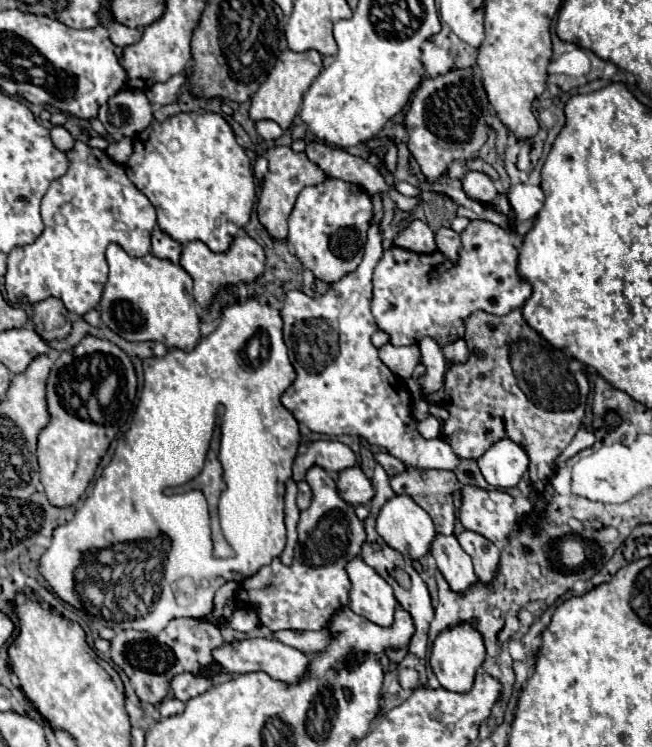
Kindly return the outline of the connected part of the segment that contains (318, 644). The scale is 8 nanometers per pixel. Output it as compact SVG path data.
M321 628L317 632L299 632L299 630L281 630L281 632L273 632L273 638L301 650L303 654L315 654L325 650L325 646L329 644L329 640L333 638L327 628Z

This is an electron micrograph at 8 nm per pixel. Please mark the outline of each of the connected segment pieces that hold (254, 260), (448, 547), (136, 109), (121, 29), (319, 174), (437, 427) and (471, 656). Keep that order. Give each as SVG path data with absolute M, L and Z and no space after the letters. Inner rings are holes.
M237 234L229 248L225 252L211 252L201 240L193 240L183 244L181 250L181 260L179 264L191 274L195 280L193 286L193 296L201 308L207 308L209 302L213 300L215 292L225 286L225 284L239 284L239 282L253 282L263 274L263 264L265 264L265 252L261 246L247 234Z
M437 534L431 544L431 554L435 556L439 570L455 592L465 592L471 584L477 582L469 554L461 552L455 536Z
M123 88L99 108L99 120L111 136L135 136L151 124L153 110L143 90Z
M107 16L107 30L109 30L111 42L115 46L129 46L129 44L135 44L141 38L141 30L127 28L127 26L119 24L119 22L115 22L111 16Z
M273 146L273 148L269 148L265 158L269 162L269 172L265 176L265 184L263 184L263 190L261 190L261 196L259 196L257 214L259 214L261 224L269 230L269 234L273 238L287 238L287 218L289 218L289 214L293 210L295 198L299 196L299 192L305 186L319 184L327 176L317 164L311 164L311 160L305 156L305 152L295 154L287 146Z
M429 416L427 420L418 421L417 428L419 428L419 434L423 438L437 438L441 432L441 424L437 422L435 416Z
M457 622L449 628L445 628L437 640L433 642L431 648L431 668L437 674L439 682L443 688L451 690L451 692L469 692L473 686L473 678L477 668L483 664L485 660L485 644L483 644L483 636L481 632L471 626L469 622Z

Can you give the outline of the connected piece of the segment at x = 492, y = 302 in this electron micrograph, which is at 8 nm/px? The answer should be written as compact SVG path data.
M471 220L469 226L461 232L461 252L457 264L449 262L439 250L431 254L417 254L397 246L385 250L373 274L373 286L375 290L371 300L371 312L377 328L389 334L389 342L393 346L417 344L421 338L429 336L437 340L441 348L445 348L445 344L451 344L457 338L463 338L465 320L469 314L477 310L495 316L509 314L513 308L521 308L533 292L531 284L517 274L517 248L511 244L509 234L501 226L487 220Z

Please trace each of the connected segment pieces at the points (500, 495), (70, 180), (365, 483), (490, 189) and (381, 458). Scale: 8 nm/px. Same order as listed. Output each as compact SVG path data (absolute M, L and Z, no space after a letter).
M467 484L461 488L459 520L465 530L473 530L495 544L503 544L517 526L513 502L515 500L507 492Z
M77 140L73 148L65 154L69 158L67 172L59 180L51 182L47 194L41 200L41 216L45 230L33 244L11 250L7 262L7 274L5 274L5 288L7 292L13 292L19 302L29 302L29 304L41 302L51 294L59 298L69 312L83 316L85 312L99 306L101 292L105 286L105 276L107 276L107 260L105 260L107 244L117 242L131 256L149 254L151 232L157 224L157 218L149 198L139 188L135 188L135 184L127 178L125 168L113 162L107 156L107 152L89 148L85 142Z
M359 466L345 468L337 474L337 490L341 492L341 498L353 506L367 504L375 494L371 480L363 474Z
M469 170L465 174L463 192L471 200L477 200L477 202L495 202L495 198L497 198L497 190L495 190L493 180L487 174L475 172L475 170Z
M377 452L375 454L375 462L381 464L389 476L395 476L395 474L399 474L399 472L405 470L405 464L401 460L397 460L395 456L387 454L387 452Z

